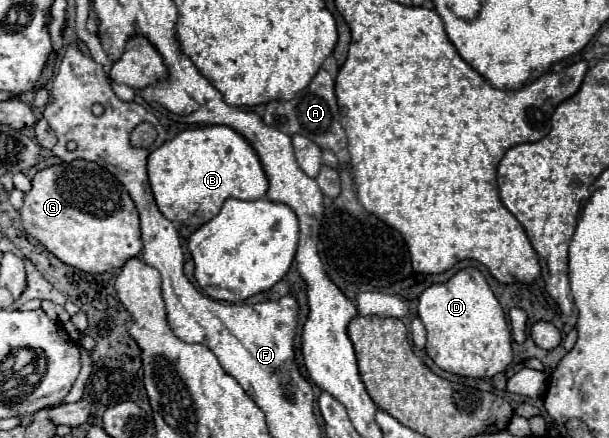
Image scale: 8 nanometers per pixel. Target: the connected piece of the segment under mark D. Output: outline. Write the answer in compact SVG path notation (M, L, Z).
M464 268L448 282L426 288L420 294L418 314L428 332L426 352L442 370L468 378L492 378L512 362L512 332L502 306L476 268Z

